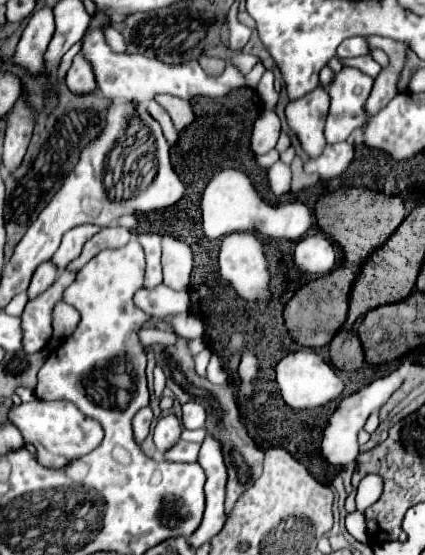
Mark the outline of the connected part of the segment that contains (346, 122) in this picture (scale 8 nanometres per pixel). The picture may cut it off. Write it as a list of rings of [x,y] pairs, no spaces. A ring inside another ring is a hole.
[[[344,68],[336,74],[328,88],[332,104],[326,120],[326,142],[345,141],[354,126],[366,124],[364,100],[370,96],[372,84],[374,80],[356,68]]]

